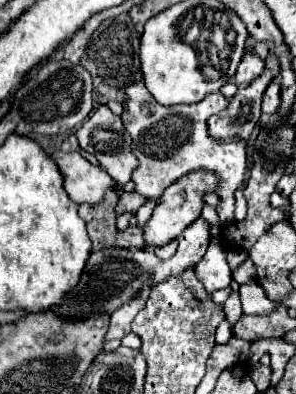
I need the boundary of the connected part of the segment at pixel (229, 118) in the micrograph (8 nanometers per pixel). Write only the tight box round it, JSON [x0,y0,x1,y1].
[207,72,273,142]

